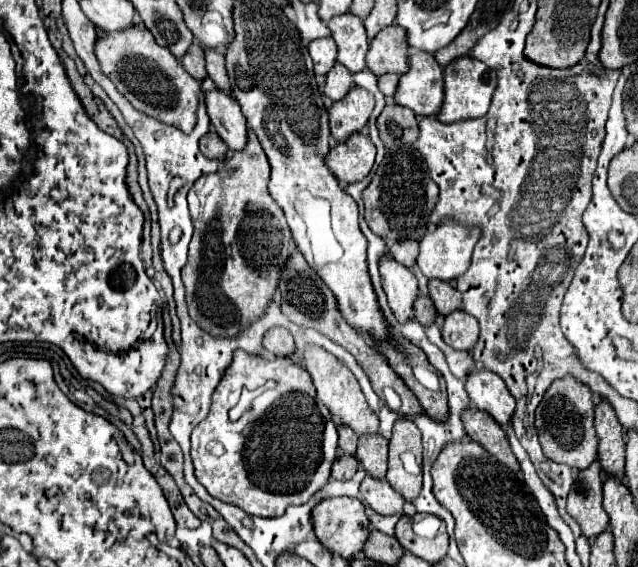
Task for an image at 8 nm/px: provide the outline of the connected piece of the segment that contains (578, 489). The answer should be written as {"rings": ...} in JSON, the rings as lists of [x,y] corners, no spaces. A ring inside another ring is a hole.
{"rings":[[[595,460],[587,470],[577,472],[573,488],[567,498],[567,512],[577,520],[587,540],[597,538],[609,528],[607,512],[601,506],[603,500],[603,476],[601,466]]]}

